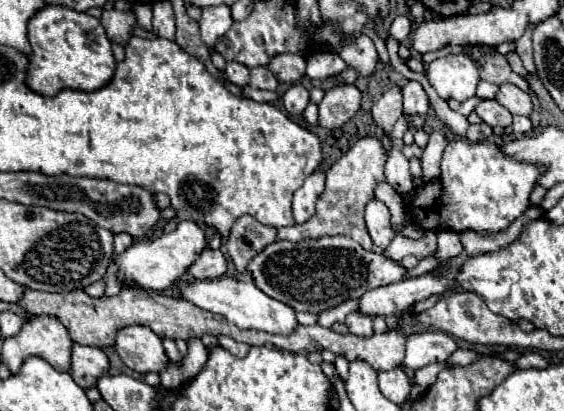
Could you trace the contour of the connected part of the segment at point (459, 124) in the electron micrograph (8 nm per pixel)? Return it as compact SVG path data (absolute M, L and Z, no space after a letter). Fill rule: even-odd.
M411 72L411 78L409 78L409 80L419 80L419 82L423 84L423 88L425 88L425 92L427 92L427 96L429 96L429 104L431 104L431 108L437 112L437 116L439 116L439 120L443 122L443 126L445 126L447 130L451 130L455 136L465 138L465 132L467 132L467 128L469 128L467 116L463 116L463 114L459 114L459 112L453 112L453 110L447 106L447 102L441 100L441 98L437 96L437 92L433 92L429 80L427 80L423 74Z

